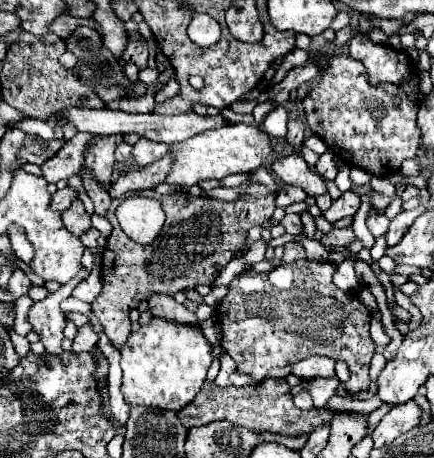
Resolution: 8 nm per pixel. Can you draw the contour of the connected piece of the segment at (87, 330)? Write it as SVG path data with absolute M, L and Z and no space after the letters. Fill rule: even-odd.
M86 324L78 328L78 334L72 344L72 352L90 352L92 346L96 346L96 342L98 342L98 334L92 330L90 324Z

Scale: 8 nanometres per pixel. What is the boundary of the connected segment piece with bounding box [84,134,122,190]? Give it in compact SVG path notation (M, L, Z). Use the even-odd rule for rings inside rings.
M120 134L116 136L102 136L92 144L92 150L86 156L84 168L90 168L90 172L94 172L94 176L98 176L98 180L102 180L102 184L106 184L106 190L110 190L112 184L112 172L114 172L114 148L116 144L122 140Z

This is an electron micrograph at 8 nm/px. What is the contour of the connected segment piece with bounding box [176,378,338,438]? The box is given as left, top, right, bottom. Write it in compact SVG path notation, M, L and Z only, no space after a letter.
M266 378L260 384L246 386L246 388L234 388L234 386L220 388L214 380L206 380L206 384L200 388L198 396L190 404L186 404L186 408L182 408L182 412L176 412L176 414L186 428L204 426L214 420L230 420L232 424L250 428L254 432L266 430L266 432L282 434L282 436L290 436L290 438L310 436L316 428L332 424L334 416L338 416L338 412L328 410L328 408L322 408L322 410L312 408L308 412L298 410L292 402L290 392L284 392L284 394L278 392L278 378Z

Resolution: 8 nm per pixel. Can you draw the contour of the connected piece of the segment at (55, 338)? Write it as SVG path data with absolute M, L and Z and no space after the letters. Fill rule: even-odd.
M82 266L82 272L74 276L74 280L68 280L66 284L60 286L54 294L48 294L42 302L34 302L30 312L28 312L28 322L32 324L32 330L40 336L40 342L44 344L48 354L62 354L62 340L64 340L64 326L66 326L66 316L60 310L60 302L68 298L74 290L74 286L82 280L88 278L88 270Z

